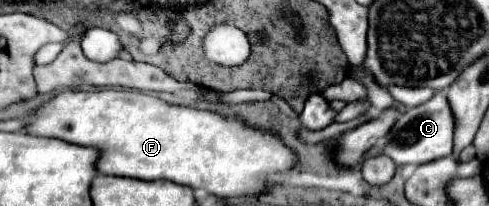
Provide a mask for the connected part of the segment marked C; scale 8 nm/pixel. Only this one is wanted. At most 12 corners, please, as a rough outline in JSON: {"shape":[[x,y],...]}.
{"shape":[[439,92],[399,116],[377,156],[399,166],[453,152],[453,114]]}

